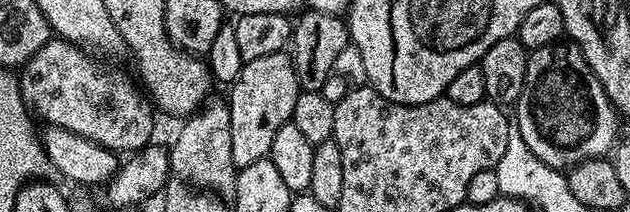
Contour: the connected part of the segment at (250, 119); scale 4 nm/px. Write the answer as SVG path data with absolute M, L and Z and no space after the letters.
M280 51L270 53L267 57L255 57L255 61L245 61L239 77L228 88L227 102L231 121L231 157L237 169L251 165L251 161L259 161L268 156L271 141L275 141L275 133L283 129L285 123L293 118L295 101L301 94L301 86L297 83L297 74L293 68L292 54Z

